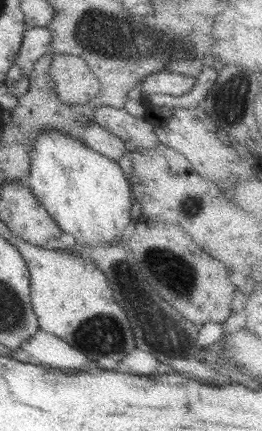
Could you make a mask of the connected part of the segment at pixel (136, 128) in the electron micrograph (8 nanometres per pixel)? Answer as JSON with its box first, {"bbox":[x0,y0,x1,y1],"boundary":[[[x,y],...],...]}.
{"bbox":[93,106,159,149],"boundary":[[[97,106],[93,117],[94,123],[102,125],[120,139],[132,142],[136,149],[153,148],[159,143],[151,124],[142,117],[128,114],[123,108]]]}

